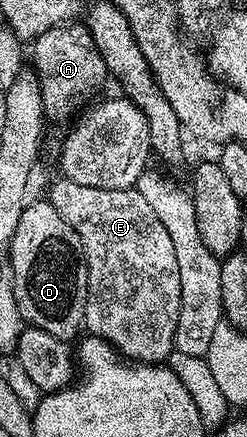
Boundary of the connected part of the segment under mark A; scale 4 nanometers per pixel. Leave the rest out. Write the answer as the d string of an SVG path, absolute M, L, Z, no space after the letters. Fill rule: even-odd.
M77 21L60 23L58 27L47 29L47 33L43 33L38 39L32 40L33 47L33 64L39 87L43 93L43 109L45 110L46 120L53 119L69 119L74 118L73 113L77 106L84 101L88 95L93 95L101 87L101 82L107 79L105 62L99 53L99 49L95 45L95 41L91 37L88 26L77 24Z

